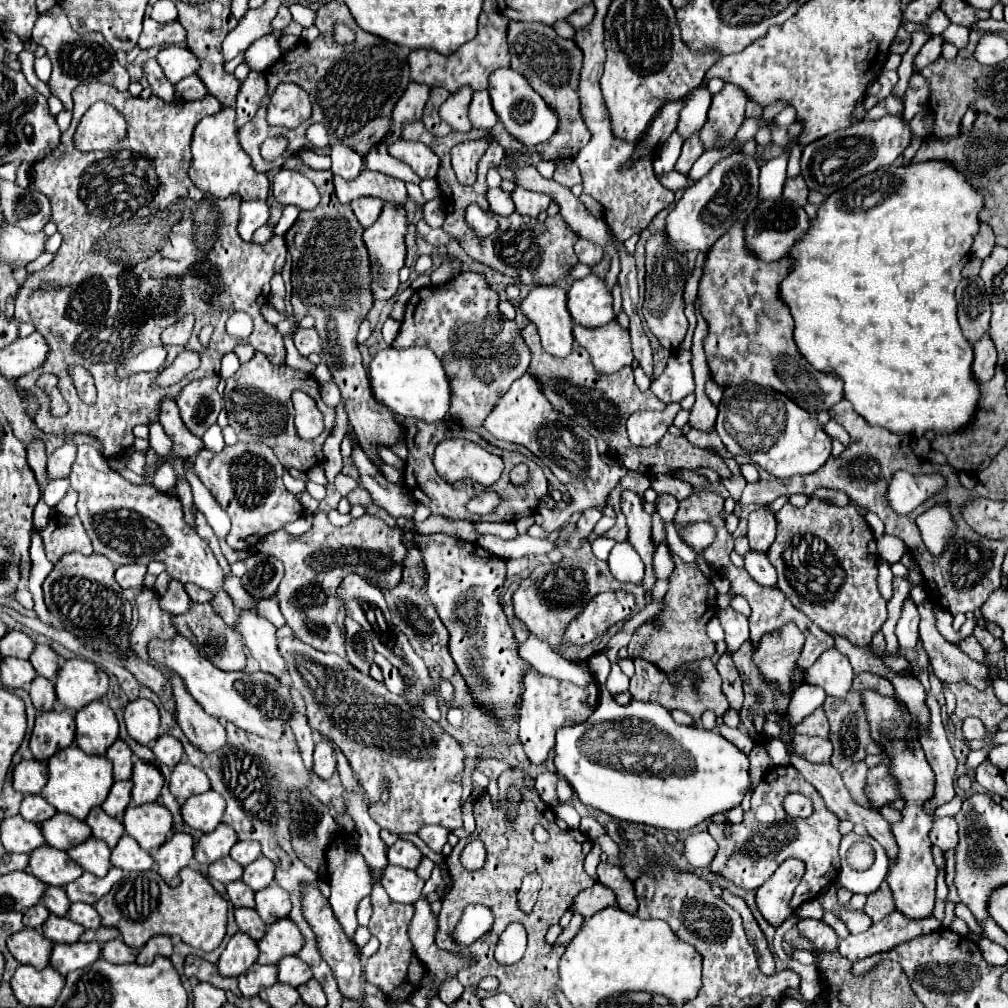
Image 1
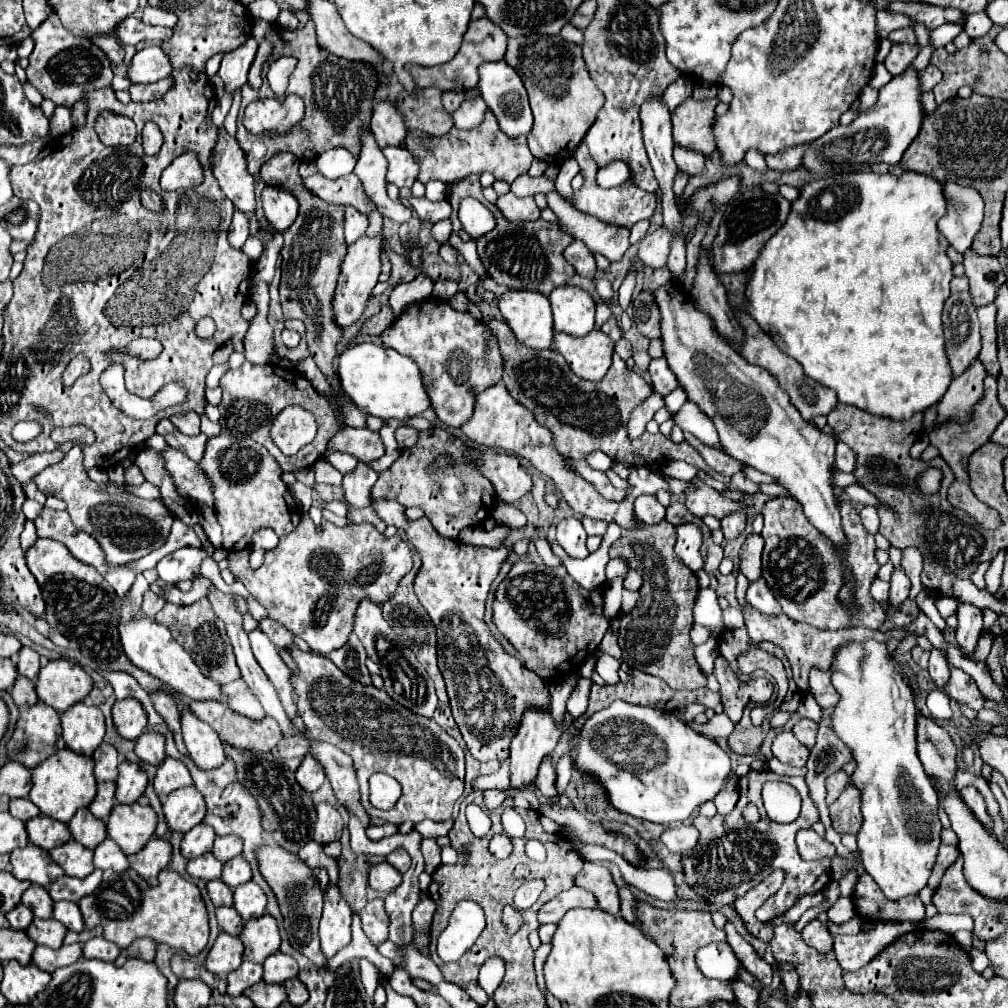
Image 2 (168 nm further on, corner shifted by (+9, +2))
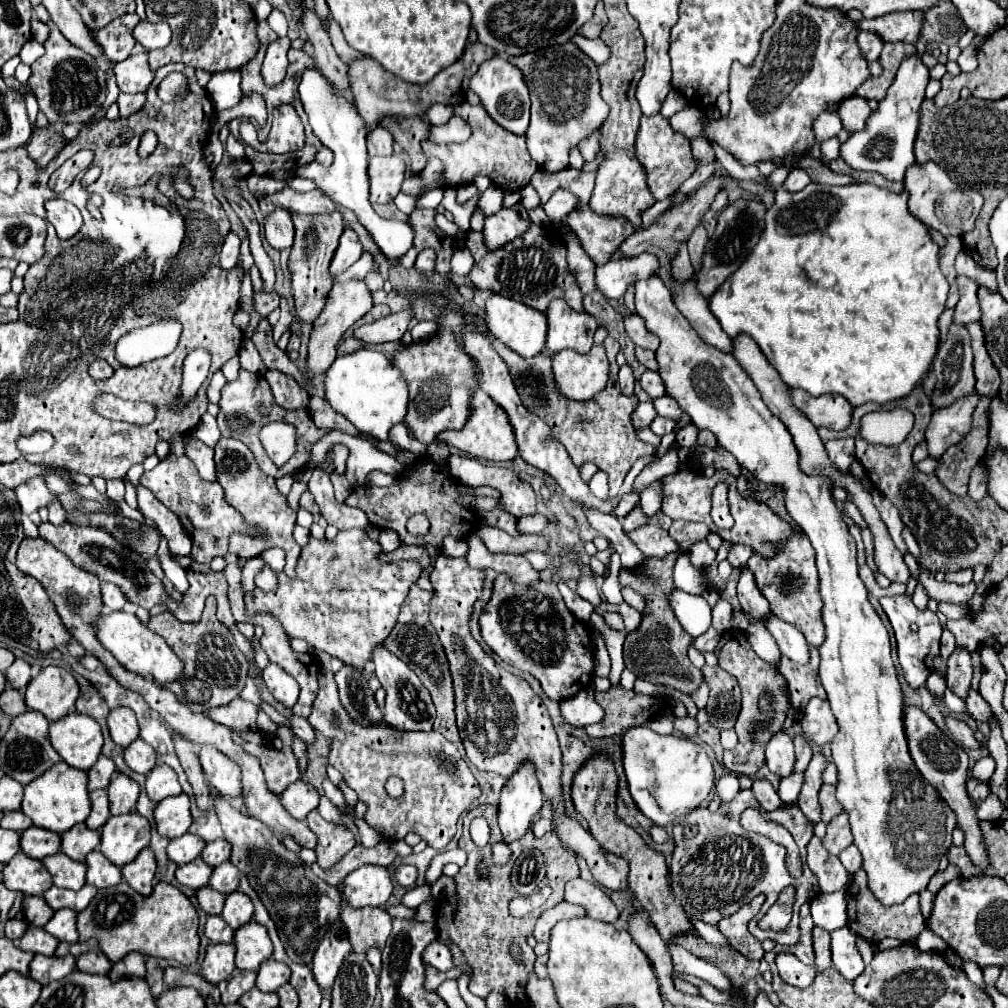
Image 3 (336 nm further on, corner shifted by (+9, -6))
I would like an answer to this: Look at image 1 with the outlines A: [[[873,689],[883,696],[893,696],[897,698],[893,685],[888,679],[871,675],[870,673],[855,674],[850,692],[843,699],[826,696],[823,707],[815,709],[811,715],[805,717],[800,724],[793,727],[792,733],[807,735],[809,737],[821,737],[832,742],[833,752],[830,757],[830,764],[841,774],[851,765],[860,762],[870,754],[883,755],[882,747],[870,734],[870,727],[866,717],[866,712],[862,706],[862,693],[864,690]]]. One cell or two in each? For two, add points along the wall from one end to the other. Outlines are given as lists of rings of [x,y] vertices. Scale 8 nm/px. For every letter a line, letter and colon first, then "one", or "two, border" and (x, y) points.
A: two, border (823, 707), (829, 727), (829, 738)

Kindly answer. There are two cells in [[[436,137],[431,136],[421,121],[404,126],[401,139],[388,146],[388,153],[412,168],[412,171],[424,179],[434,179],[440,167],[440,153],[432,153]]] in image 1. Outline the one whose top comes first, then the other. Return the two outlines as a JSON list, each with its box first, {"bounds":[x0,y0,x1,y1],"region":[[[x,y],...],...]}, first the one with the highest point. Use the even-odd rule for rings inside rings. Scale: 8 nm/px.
[{"bounds":[401,121,437,147],"region":[[[421,121],[408,123],[404,126],[401,138],[405,141],[423,142],[429,147],[434,147],[434,141],[437,141],[436,137],[431,136],[429,132],[424,128],[424,124]]]},{"bounds":[388,138,440,179],"region":[[[404,138],[388,146],[388,153],[412,168],[412,171],[424,179],[434,179],[440,167],[440,153],[432,153],[434,147],[423,142],[405,141]]]}]

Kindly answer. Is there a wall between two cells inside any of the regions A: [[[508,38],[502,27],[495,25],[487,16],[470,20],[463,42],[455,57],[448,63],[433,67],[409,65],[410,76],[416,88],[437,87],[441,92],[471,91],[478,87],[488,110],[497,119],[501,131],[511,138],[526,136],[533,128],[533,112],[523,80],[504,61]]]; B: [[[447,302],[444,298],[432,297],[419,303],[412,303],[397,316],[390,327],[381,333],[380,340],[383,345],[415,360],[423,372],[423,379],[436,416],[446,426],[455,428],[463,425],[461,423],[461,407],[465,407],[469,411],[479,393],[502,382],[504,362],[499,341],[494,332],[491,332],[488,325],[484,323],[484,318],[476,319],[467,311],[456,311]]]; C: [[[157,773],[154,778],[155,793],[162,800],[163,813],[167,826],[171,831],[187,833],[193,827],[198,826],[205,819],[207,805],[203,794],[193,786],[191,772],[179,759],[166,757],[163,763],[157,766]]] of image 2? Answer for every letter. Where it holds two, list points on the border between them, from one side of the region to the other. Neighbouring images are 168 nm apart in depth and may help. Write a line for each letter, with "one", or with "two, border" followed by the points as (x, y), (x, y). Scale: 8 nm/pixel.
A: two, border (503, 60), (486, 61), (478, 67), (478, 86)
B: one
C: two, border (192, 785), (176, 788), (161, 799)

